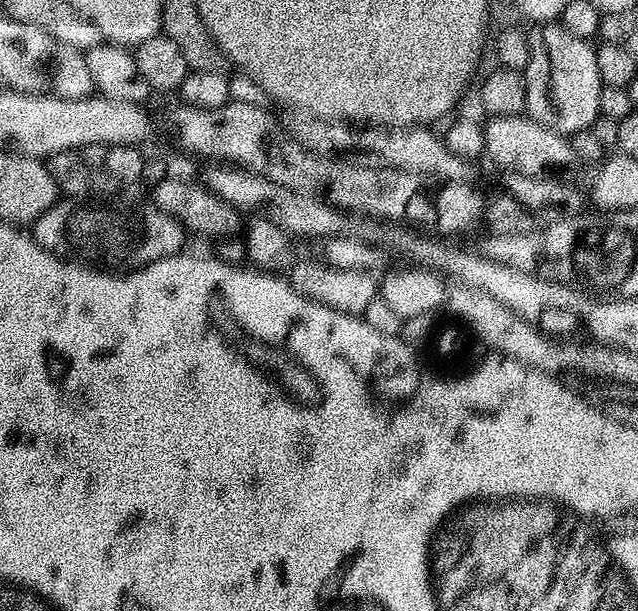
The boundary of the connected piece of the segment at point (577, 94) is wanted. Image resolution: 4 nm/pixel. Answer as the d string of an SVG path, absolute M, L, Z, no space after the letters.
M557 21L535 25L528 37L530 59L524 71L526 114L558 134L569 136L589 130L598 119L603 87L600 68L596 68L595 47L585 38L572 36Z

